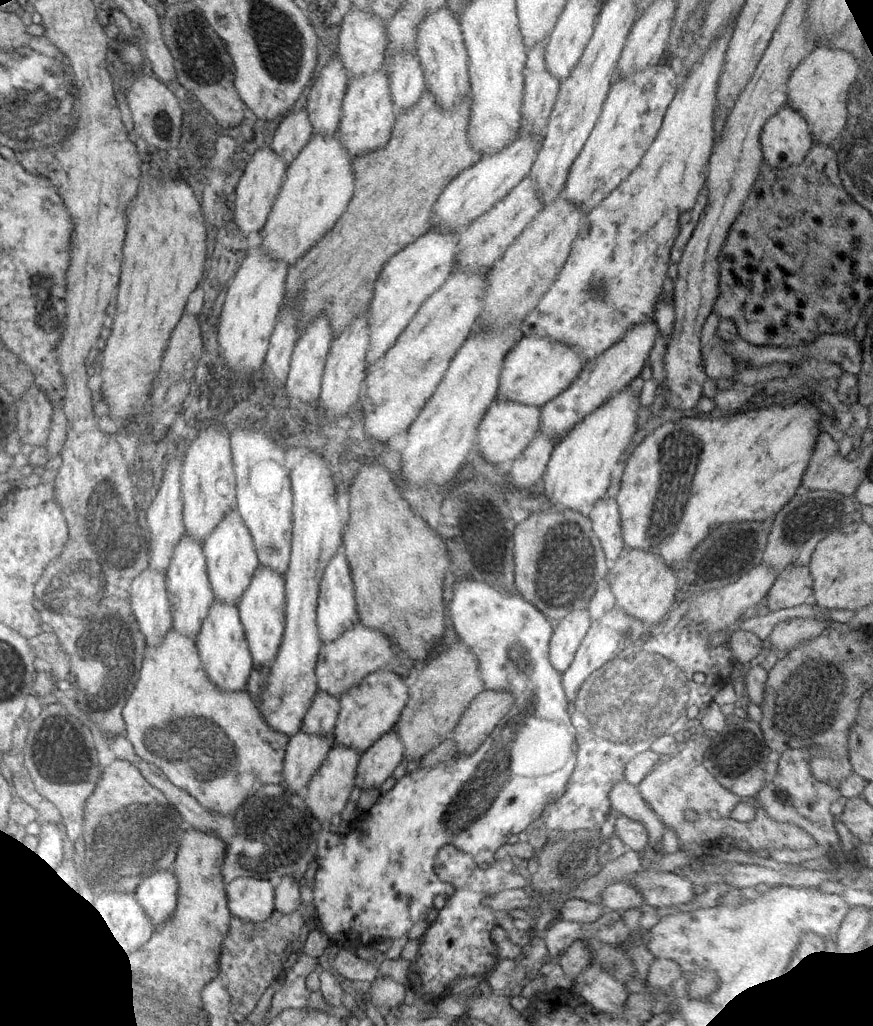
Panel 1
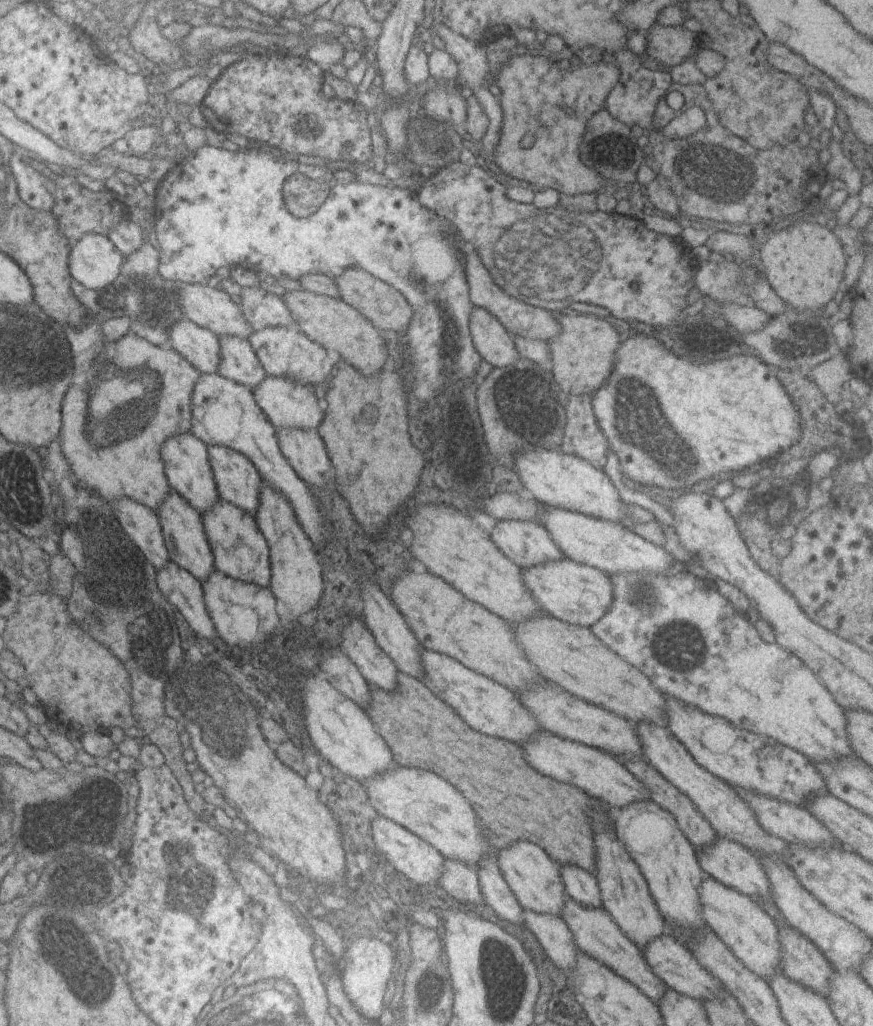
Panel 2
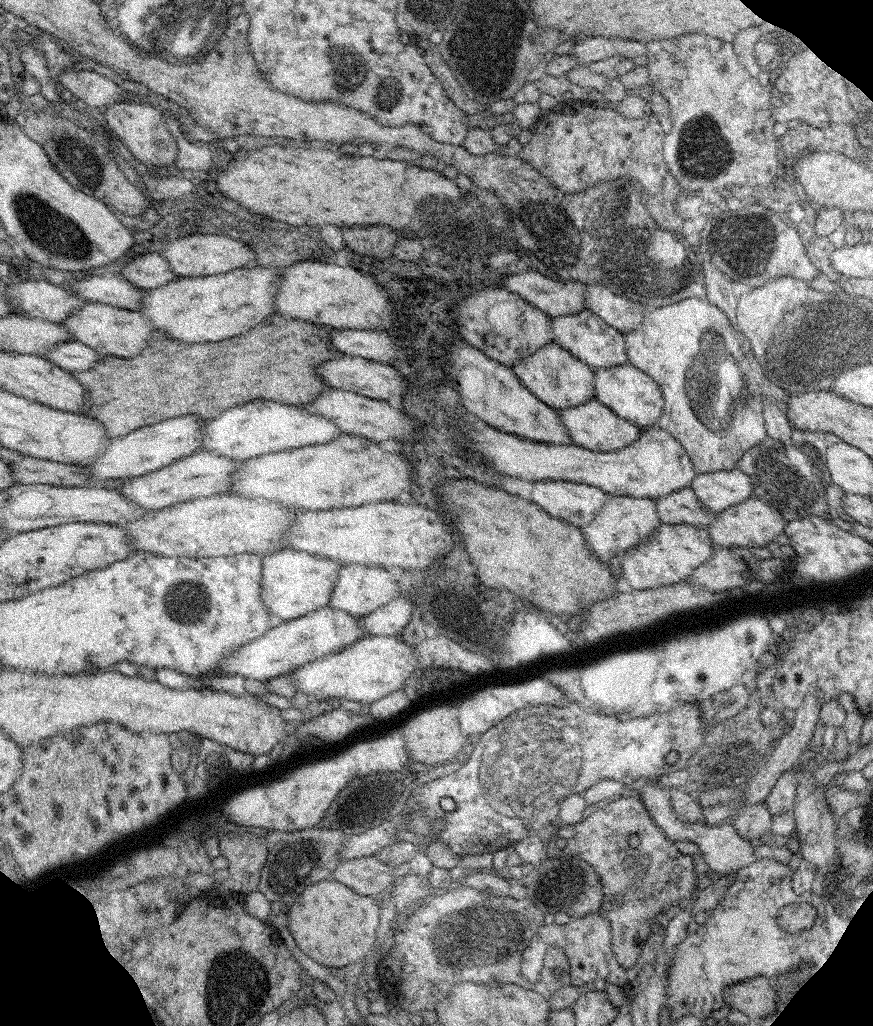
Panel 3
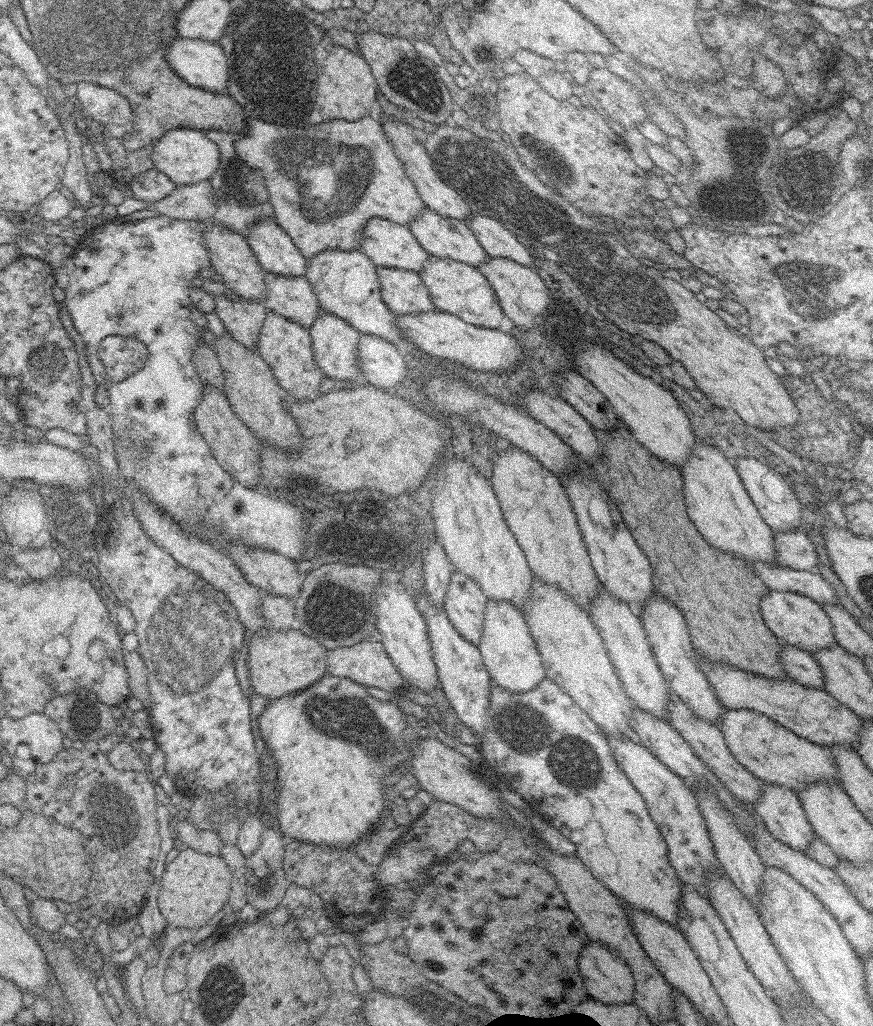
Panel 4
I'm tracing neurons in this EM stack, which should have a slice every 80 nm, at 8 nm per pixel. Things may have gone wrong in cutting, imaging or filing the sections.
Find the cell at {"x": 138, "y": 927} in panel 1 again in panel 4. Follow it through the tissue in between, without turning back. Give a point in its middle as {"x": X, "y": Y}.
{"x": 205, "y": 19}

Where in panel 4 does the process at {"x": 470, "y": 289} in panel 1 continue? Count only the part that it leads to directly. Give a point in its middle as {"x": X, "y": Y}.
{"x": 535, "y": 506}

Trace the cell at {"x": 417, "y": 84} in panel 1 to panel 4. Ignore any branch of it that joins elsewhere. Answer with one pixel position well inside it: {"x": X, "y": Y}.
{"x": 799, "y": 664}

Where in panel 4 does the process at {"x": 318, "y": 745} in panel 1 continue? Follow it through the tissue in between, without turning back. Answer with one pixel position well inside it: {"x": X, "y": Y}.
{"x": 273, "y": 248}

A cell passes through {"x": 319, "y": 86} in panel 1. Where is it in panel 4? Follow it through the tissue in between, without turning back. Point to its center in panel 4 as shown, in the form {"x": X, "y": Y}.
{"x": 812, "y": 585}

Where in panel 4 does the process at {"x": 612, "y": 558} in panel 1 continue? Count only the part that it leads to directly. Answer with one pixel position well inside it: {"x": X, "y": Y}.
{"x": 368, "y": 663}

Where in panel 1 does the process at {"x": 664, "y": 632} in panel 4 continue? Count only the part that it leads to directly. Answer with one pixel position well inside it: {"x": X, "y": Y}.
{"x": 472, "y": 193}

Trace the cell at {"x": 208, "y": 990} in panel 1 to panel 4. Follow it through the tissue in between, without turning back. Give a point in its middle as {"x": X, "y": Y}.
{"x": 106, "y": 107}

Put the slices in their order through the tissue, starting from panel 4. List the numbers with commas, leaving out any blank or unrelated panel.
4, 2, 3, 1

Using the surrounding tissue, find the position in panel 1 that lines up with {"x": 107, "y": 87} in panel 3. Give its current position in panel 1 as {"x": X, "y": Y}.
{"x": 128, "y": 69}

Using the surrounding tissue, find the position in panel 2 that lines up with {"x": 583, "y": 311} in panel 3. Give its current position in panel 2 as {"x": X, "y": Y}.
{"x": 178, "y": 572}

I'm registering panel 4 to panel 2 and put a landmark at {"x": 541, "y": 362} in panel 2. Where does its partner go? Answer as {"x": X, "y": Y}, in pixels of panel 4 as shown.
{"x": 301, "y": 628}

